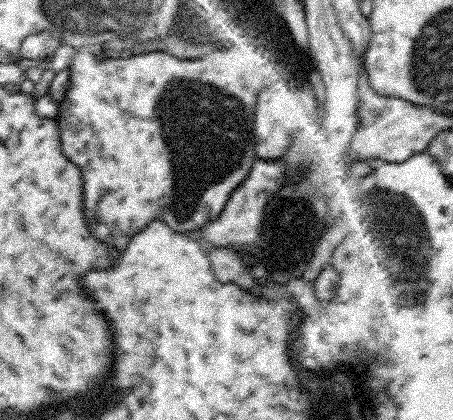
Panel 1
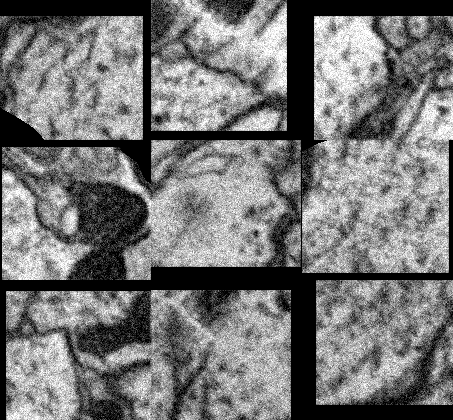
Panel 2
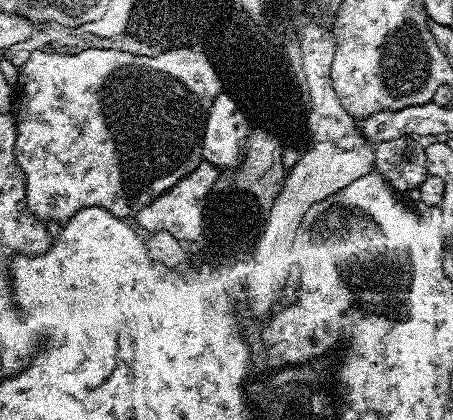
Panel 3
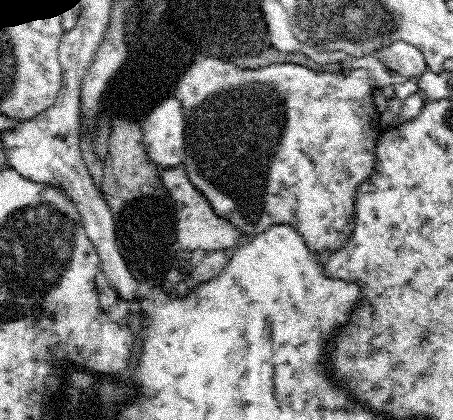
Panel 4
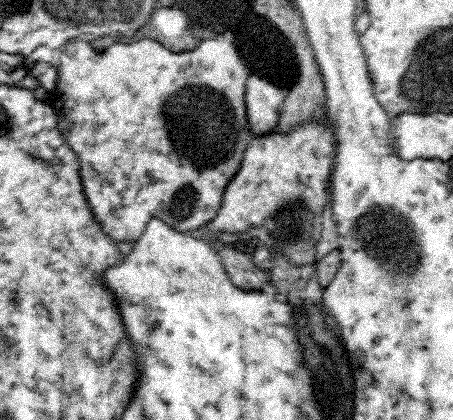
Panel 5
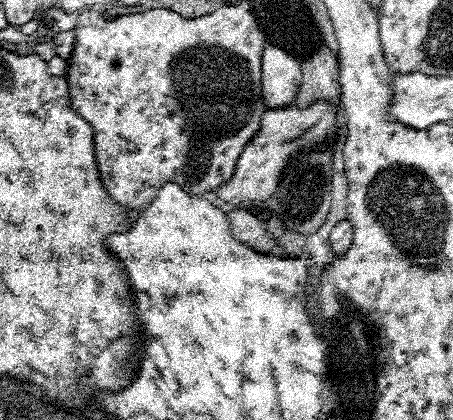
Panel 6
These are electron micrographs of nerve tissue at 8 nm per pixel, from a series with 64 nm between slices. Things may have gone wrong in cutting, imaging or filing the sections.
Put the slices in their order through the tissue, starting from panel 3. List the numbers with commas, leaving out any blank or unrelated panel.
3, 4, 1, 6, 5, 2

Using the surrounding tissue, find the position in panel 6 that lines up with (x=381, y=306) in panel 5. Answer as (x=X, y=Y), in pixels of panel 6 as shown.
(x=398, y=270)

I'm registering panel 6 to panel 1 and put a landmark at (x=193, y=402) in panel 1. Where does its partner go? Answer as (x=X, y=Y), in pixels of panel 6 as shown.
(x=207, y=360)

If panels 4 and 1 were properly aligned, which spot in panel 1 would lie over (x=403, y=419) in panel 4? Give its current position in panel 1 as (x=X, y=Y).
(x=18, y=401)

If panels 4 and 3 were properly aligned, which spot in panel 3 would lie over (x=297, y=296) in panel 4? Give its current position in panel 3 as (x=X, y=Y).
(x=81, y=279)

